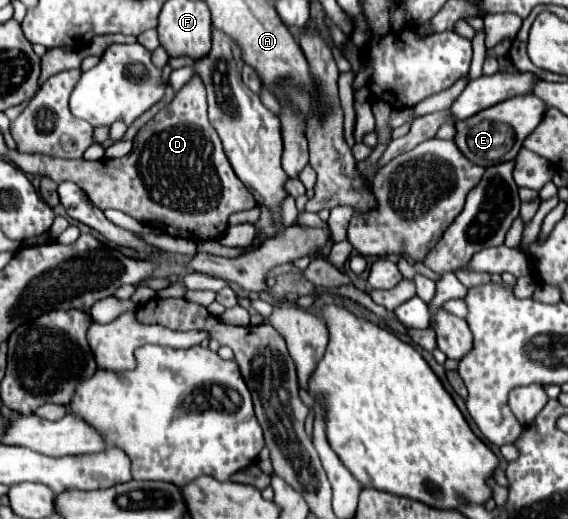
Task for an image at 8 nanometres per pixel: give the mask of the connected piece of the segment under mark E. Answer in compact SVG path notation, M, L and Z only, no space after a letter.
M533 93L507 99L499 105L493 105L491 109L485 109L483 113L477 113L475 117L471 117L467 121L459 121L459 125L455 125L457 127L455 143L465 157L469 157L471 161L475 161L477 165L483 165L483 167L511 161L517 157L519 149L523 147L523 141L543 121L547 109L549 109L549 105L543 99L535 97Z

